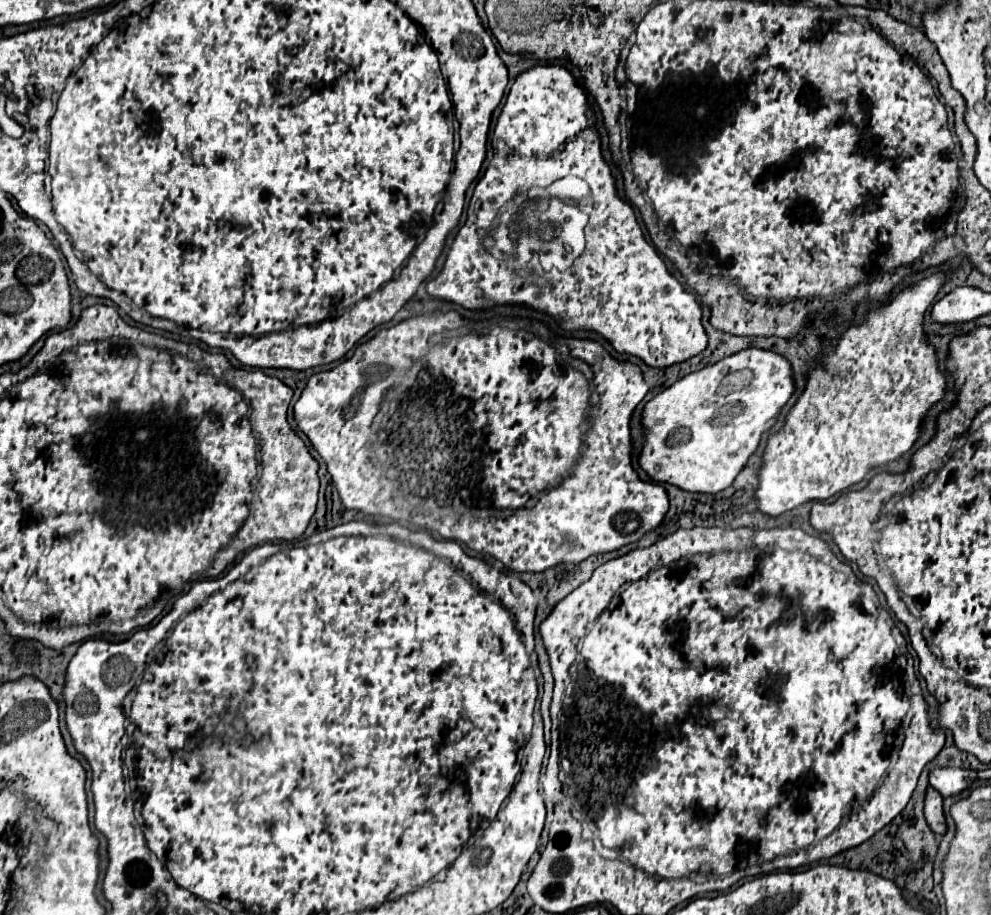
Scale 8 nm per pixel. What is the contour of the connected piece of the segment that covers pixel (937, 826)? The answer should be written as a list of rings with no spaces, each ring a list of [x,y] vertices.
[[[928,786],[928,792],[926,792],[924,816],[926,816],[926,822],[930,824],[930,828],[934,830],[936,836],[946,834],[948,828],[946,828],[946,818],[944,818],[944,810],[942,810],[942,796],[932,786]]]

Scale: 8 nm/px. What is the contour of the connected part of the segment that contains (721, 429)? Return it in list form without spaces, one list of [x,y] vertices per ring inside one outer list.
[[[746,348],[698,372],[690,372],[644,406],[646,444],[640,454],[640,466],[656,482],[668,482],[688,492],[716,494],[734,482],[748,458],[758,450],[762,436],[778,422],[782,408],[794,392],[796,380],[792,364],[784,356],[762,348]]]

